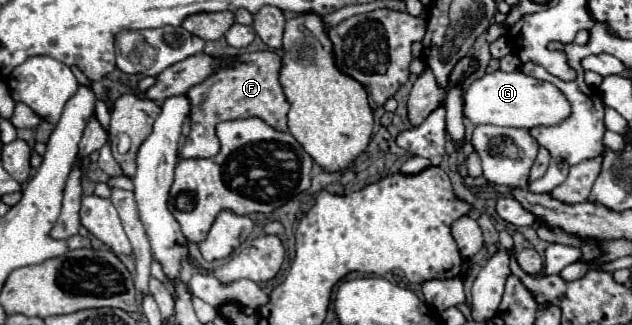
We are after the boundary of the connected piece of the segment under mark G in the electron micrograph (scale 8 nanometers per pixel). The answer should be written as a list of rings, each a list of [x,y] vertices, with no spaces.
[[[495,71],[487,73],[485,77],[473,81],[473,85],[465,93],[465,105],[463,105],[463,115],[475,123],[491,123],[491,125],[501,125],[501,127],[551,127],[559,125],[571,115],[571,105],[567,97],[553,85],[535,77],[529,77],[521,71]]]

